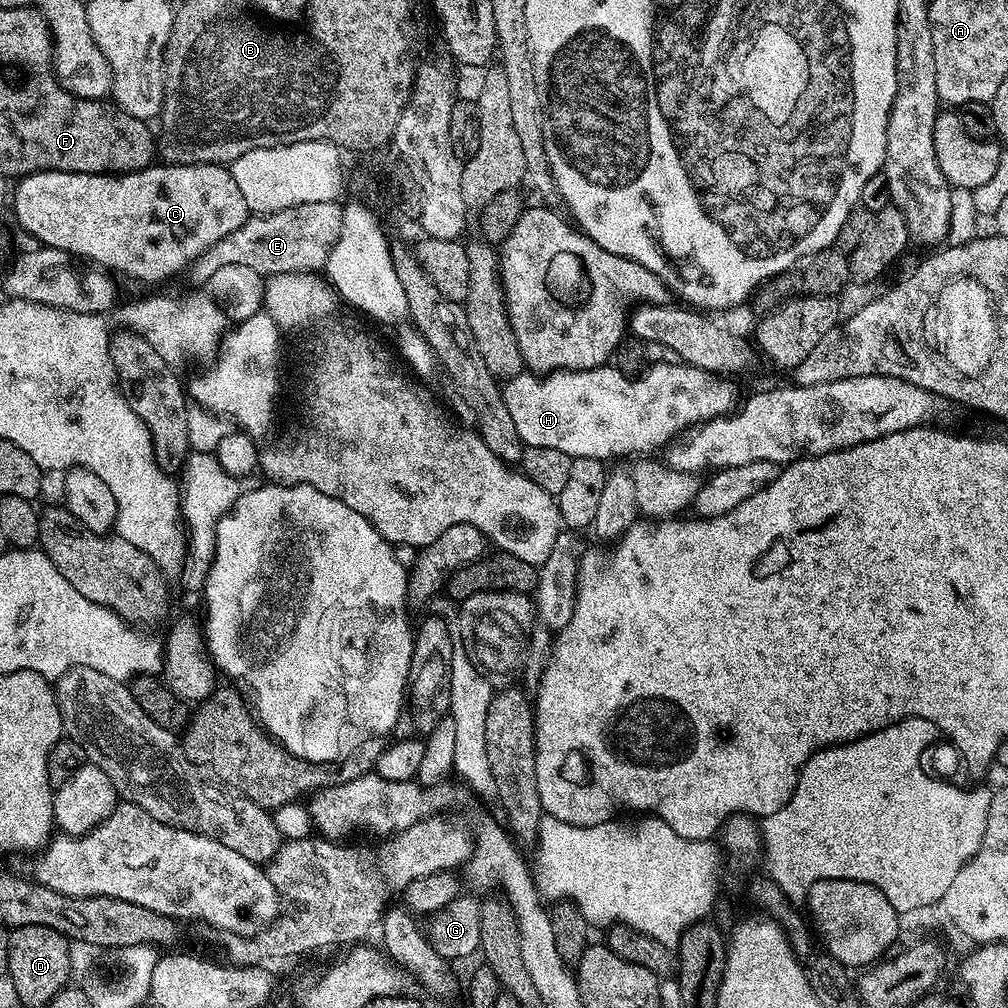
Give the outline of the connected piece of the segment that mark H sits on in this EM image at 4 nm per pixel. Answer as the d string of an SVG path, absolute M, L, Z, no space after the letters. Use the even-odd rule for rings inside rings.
M677 362L654 364L633 376L615 366L547 374L522 370L503 385L502 391L506 410L510 410L510 418L514 418L514 426L518 426L520 439L527 447L554 446L554 450L562 450L573 458L594 458L608 462L611 456L628 456L631 452L655 453L652 452L655 448L662 448L689 428L719 416L727 416L738 404L736 388L728 380L731 379Z

